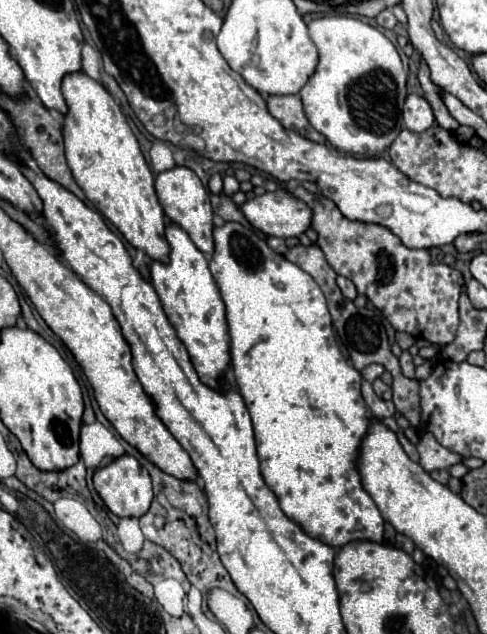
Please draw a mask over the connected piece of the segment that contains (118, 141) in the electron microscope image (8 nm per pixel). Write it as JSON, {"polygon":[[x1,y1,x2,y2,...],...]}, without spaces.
{"polygon":[[84,71,68,73,62,79,62,95,68,105,68,113,64,115,64,147,66,147,66,161,74,175,74,181,84,191,86,199,114,225,118,231,128,239,130,245,136,249,142,249,146,255,150,255,156,261,168,261,168,241,164,237,164,211,158,203,156,191,154,191,154,175,138,147,138,141,122,115,120,107,112,99,112,95,92,77,88,77]]}

